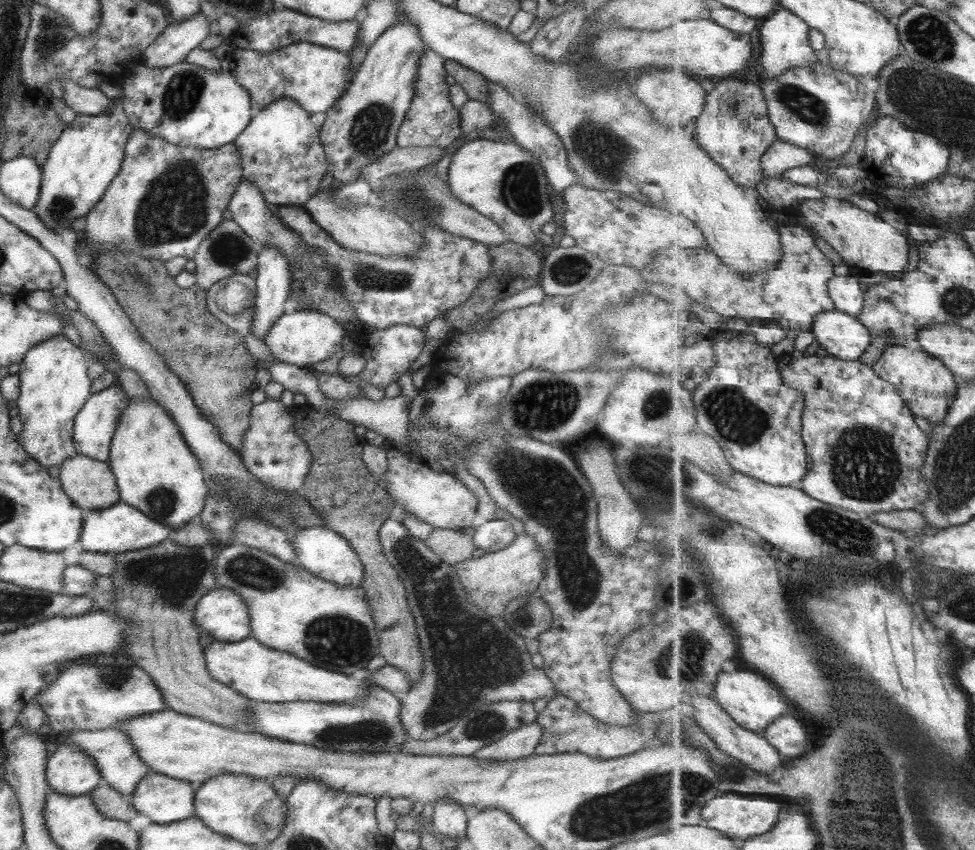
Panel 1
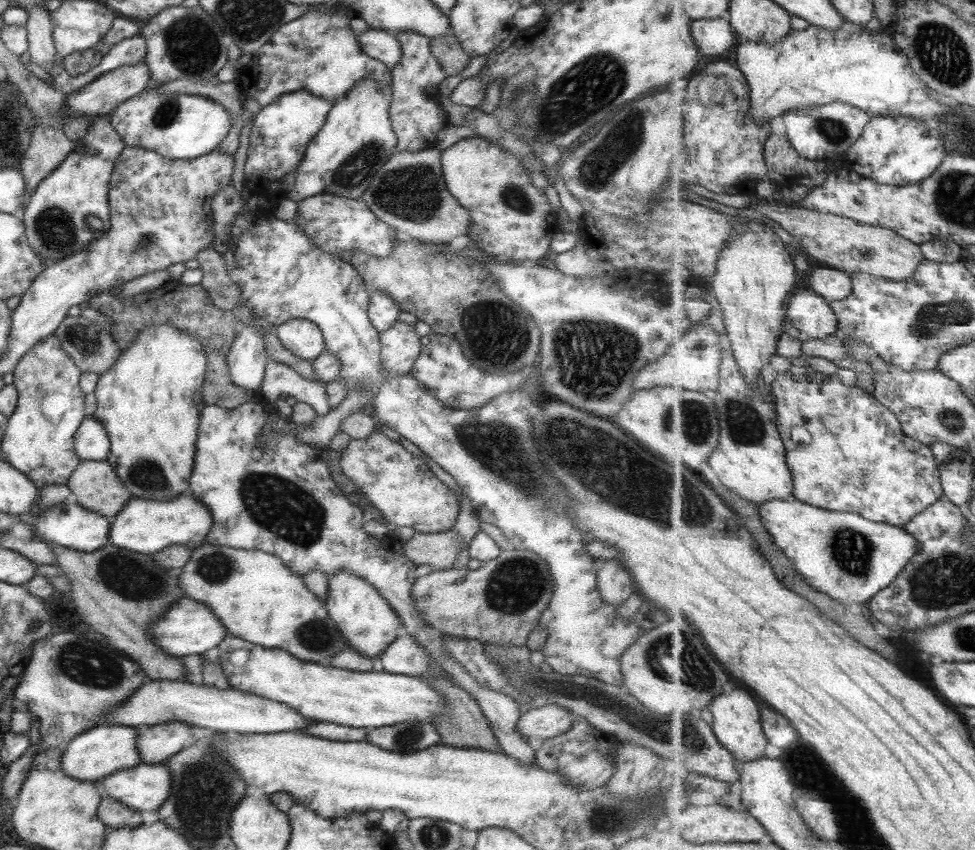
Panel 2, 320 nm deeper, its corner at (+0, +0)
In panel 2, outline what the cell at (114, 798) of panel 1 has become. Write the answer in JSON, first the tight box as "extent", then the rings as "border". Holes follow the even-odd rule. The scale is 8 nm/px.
{"extent":[96,797,141,830],"border":[[[109,797],[102,798],[96,808],[97,818],[107,827],[107,830],[117,830],[123,827],[141,825],[141,815],[128,806]]]}

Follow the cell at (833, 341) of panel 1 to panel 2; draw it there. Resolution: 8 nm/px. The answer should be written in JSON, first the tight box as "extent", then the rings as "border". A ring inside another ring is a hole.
{"extent":[786,287,840,339],"border":[[[801,287],[794,291],[787,301],[786,316],[789,318],[792,326],[801,332],[803,339],[827,338],[835,334],[840,329],[839,318],[836,311],[832,309],[831,301],[823,298],[811,288]]]}

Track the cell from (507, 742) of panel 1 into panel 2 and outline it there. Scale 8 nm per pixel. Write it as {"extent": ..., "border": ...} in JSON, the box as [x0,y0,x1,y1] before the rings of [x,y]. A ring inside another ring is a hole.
{"extent":[516,704,574,738],"border":[[[554,704],[527,709],[520,713],[516,722],[516,731],[526,738],[553,738],[569,730],[574,714],[566,708]]]}

